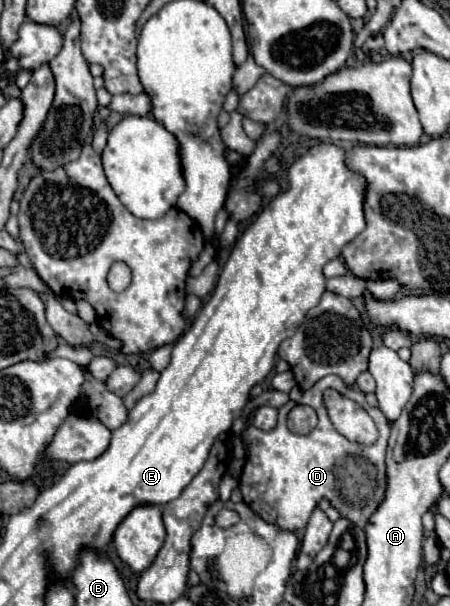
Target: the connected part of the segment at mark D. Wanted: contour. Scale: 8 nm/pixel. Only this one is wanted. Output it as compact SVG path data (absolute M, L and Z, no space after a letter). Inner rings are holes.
M337 376L321 378L313 388L303 392L299 404L311 406L319 416L317 428L307 436L293 434L285 426L287 412L295 406L295 402L287 402L285 406L279 408L279 422L273 432L264 432L252 425L245 430L245 440L249 442L249 454L243 466L243 478L239 482L239 488L243 492L243 502L265 522L277 526L279 530L295 532L305 528L317 502L321 498L327 498L331 506L339 510L339 514L345 520L353 522L359 528L365 528L367 520L385 498L385 488L387 488L385 450L389 438L387 418L381 414L379 408L371 408L365 402L365 394L361 390L349 388ZM327 388L337 388L343 396L353 398L357 404L365 408L365 412L375 420L379 428L379 438L375 444L363 446L363 444L349 442L335 428L329 426L323 406L323 392Z

